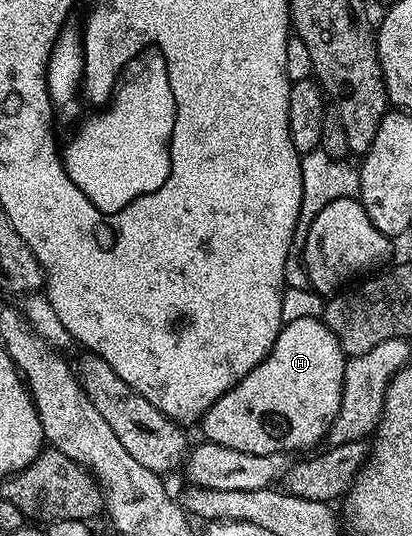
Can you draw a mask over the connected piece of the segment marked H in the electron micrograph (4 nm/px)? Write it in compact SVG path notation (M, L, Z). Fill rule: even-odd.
M299 318L296 322L285 322L278 332L276 342L272 346L272 350L265 358L258 363L257 366L249 372L236 386L232 386L225 394L220 397L209 410L200 417L200 425L202 424L202 432L207 441L211 444L219 444L220 446L228 446L232 450L244 450L248 454L272 454L273 452L291 453L292 448L310 448L318 439L325 437L330 431L332 422L338 417L340 410L340 398L342 397L342 387L344 386L344 370L346 369L346 361L348 357L342 351L340 342L336 338L336 334L332 334L332 330L328 330L328 326L321 318Z

